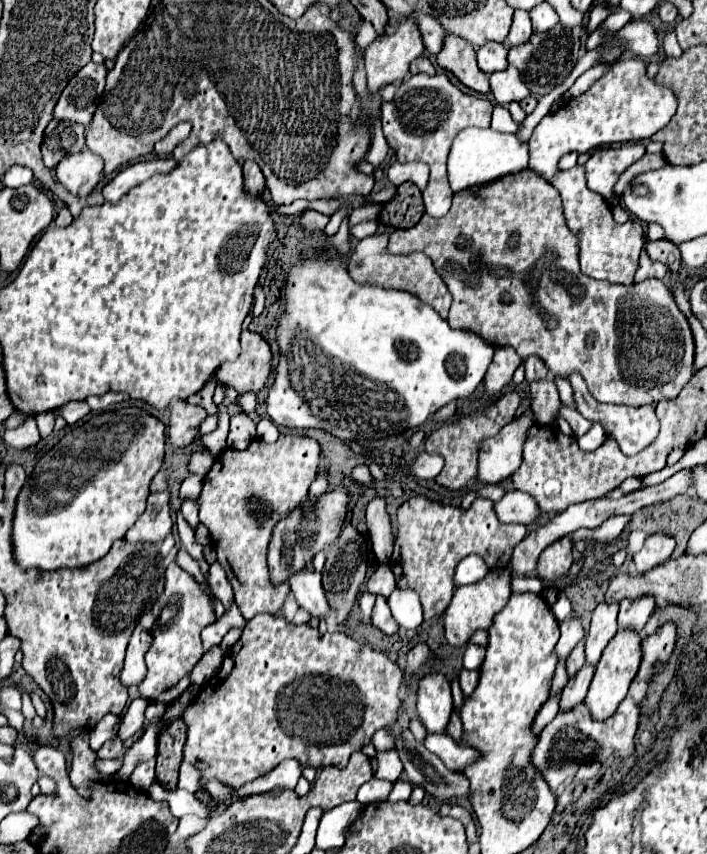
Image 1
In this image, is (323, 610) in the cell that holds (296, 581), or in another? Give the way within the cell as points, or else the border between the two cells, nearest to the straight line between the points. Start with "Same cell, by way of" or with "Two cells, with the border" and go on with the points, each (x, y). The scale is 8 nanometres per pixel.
Same cell, by way of (310, 592), (321, 606)

